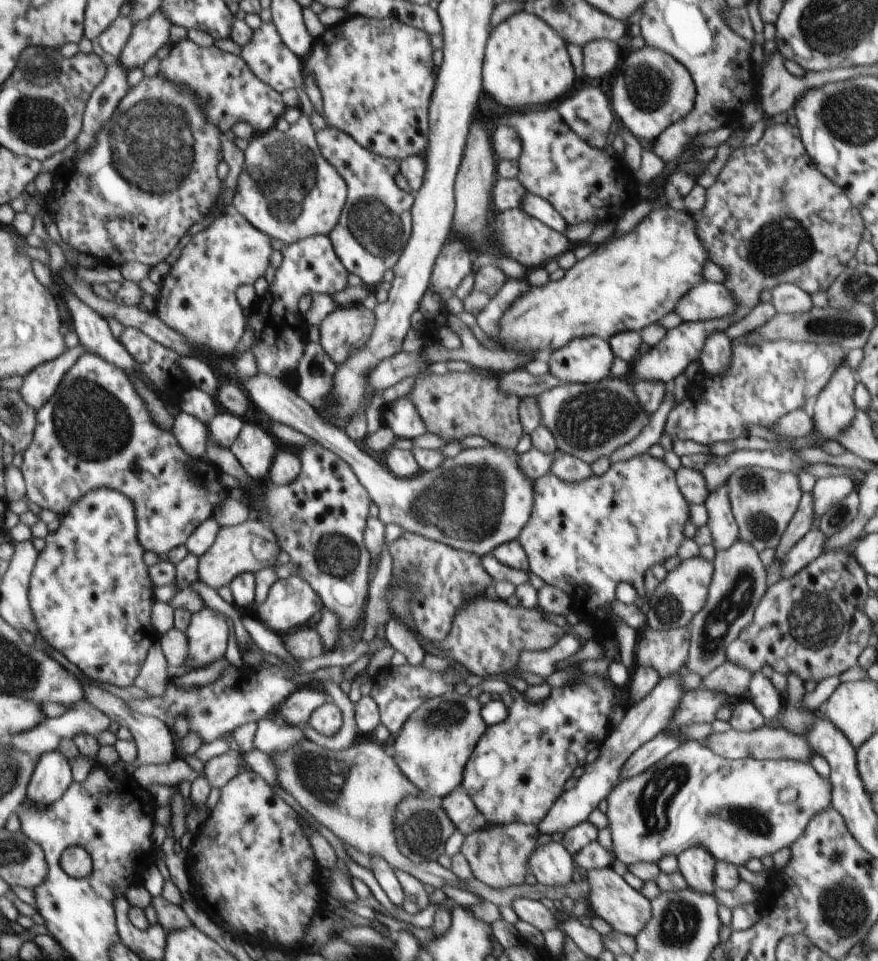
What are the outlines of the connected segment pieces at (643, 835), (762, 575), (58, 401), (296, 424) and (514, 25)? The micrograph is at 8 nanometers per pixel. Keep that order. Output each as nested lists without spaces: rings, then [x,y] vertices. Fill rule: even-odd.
[[[692,739],[684,740],[679,748],[672,750],[643,774],[618,782],[606,800],[613,854],[626,867],[640,862],[658,865],[663,857],[673,855],[677,858],[693,847],[704,848],[717,862],[730,862],[738,867],[750,859],[773,856],[790,847],[802,836],[816,813],[831,807],[831,782],[822,779],[810,763],[750,757],[726,759]],[[788,788],[799,791],[799,799],[792,804],[780,802],[780,793]]]
[[[736,540],[732,546],[728,546],[728,550],[716,550],[713,566],[714,574],[710,580],[706,604],[688,627],[691,640],[684,667],[700,674],[702,678],[716,670],[716,666],[727,662],[726,646],[730,646],[730,642],[734,642],[752,622],[756,604],[766,594],[767,588],[767,571],[754,546],[744,540]]]
[[[85,353],[82,356],[78,356],[76,364],[72,366],[66,374],[62,376],[60,380],[60,386],[57,387],[56,392],[52,394],[52,397],[36,411],[36,426],[34,426],[34,432],[32,432],[32,444],[22,452],[23,460],[20,470],[22,472],[27,498],[34,504],[37,504],[41,509],[50,510],[58,516],[62,516],[70,510],[70,506],[73,506],[84,496],[86,492],[90,490],[96,490],[96,488],[112,488],[112,490],[121,491],[122,494],[126,494],[134,502],[134,507],[137,508],[137,538],[138,543],[145,550],[150,550],[153,554],[169,554],[170,550],[177,548],[180,545],[185,545],[189,538],[197,531],[198,526],[202,525],[202,522],[209,520],[213,517],[214,508],[218,508],[226,494],[224,488],[218,484],[218,476],[210,472],[210,464],[202,464],[198,460],[194,460],[194,456],[190,455],[177,439],[174,438],[172,432],[166,432],[162,430],[150,416],[150,410],[146,408],[144,400],[140,398],[140,394],[136,392],[134,384],[131,380],[116,366],[112,366],[110,362],[102,360],[102,358],[96,356],[96,354]]]
[[[257,373],[241,386],[256,408],[270,420],[309,436],[342,458],[378,507],[379,520],[384,525],[397,524],[403,531],[482,557],[502,544],[517,540],[524,524],[530,520],[534,481],[518,468],[518,455],[514,450],[495,445],[464,449],[455,458],[446,458],[435,470],[421,471],[412,478],[399,478],[384,466],[381,458],[355,444],[342,428],[323,420],[282,380]]]
[[[525,11],[491,28],[483,59],[482,89],[506,108],[548,104],[568,94],[576,80],[565,41],[538,16]]]

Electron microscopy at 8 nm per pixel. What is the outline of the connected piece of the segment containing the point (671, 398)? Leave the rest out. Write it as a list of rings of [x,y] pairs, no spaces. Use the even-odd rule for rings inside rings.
[[[670,386],[666,390],[666,396],[662,400],[662,404],[658,406],[658,410],[650,415],[650,422],[646,422],[646,428],[642,428],[640,435],[632,442],[628,442],[625,446],[618,448],[615,452],[612,452],[610,463],[618,462],[618,460],[630,460],[634,456],[640,456],[644,452],[657,444],[662,436],[665,428],[665,423],[672,410],[675,402],[675,396],[672,394],[672,387]]]

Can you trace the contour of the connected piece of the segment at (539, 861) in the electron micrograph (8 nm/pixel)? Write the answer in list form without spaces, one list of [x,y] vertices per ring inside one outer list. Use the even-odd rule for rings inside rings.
[[[554,841],[539,846],[529,858],[528,870],[538,883],[550,886],[568,886],[573,882],[575,863],[561,843]]]

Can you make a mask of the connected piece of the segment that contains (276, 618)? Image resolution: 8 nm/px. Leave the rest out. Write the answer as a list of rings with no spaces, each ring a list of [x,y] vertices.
[[[293,574],[279,579],[269,589],[266,602],[257,608],[256,617],[278,636],[305,627],[323,604],[312,586]]]

